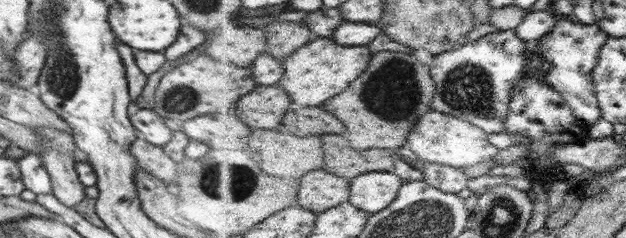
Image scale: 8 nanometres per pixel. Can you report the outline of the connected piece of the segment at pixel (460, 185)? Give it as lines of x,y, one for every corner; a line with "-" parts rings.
428,163
425,167
427,183
445,193
460,193
469,188
469,178
464,169
441,163

